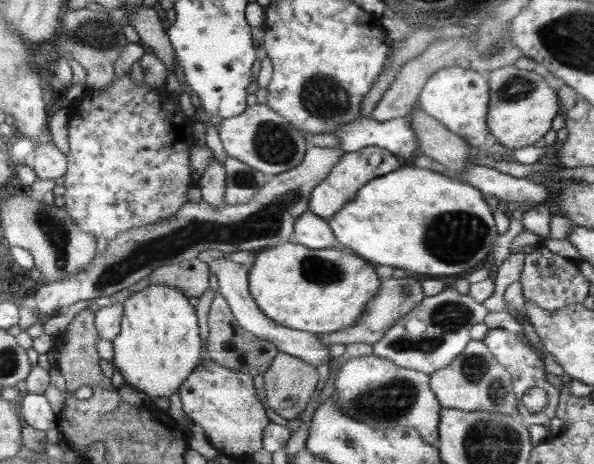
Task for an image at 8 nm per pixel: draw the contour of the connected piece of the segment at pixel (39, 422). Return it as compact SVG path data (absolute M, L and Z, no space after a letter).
M28 393L20 403L19 415L29 427L45 432L58 428L57 413L44 395Z

